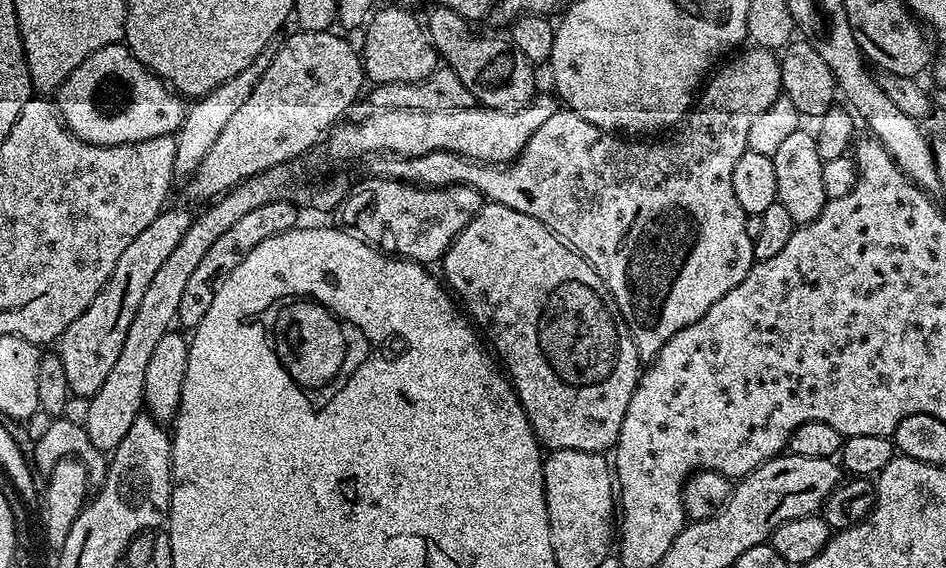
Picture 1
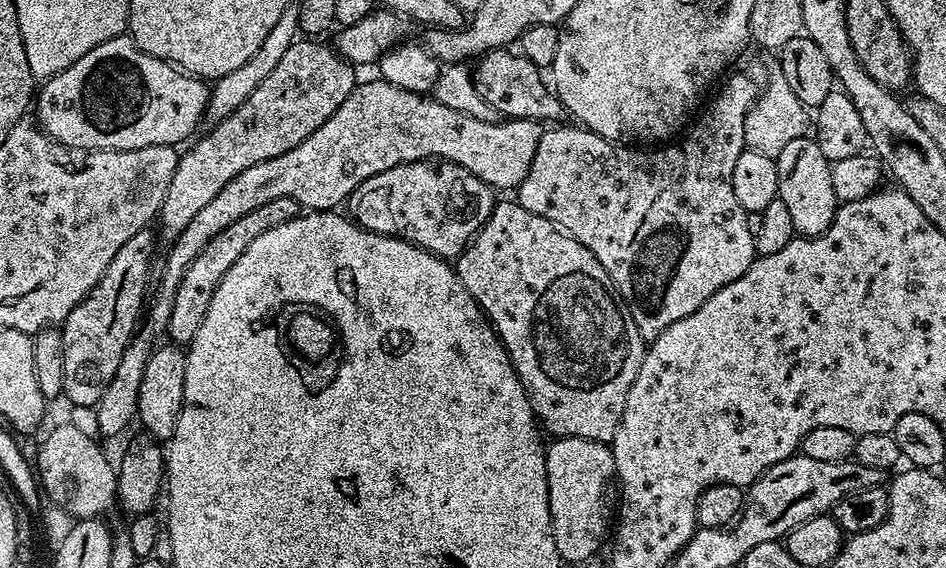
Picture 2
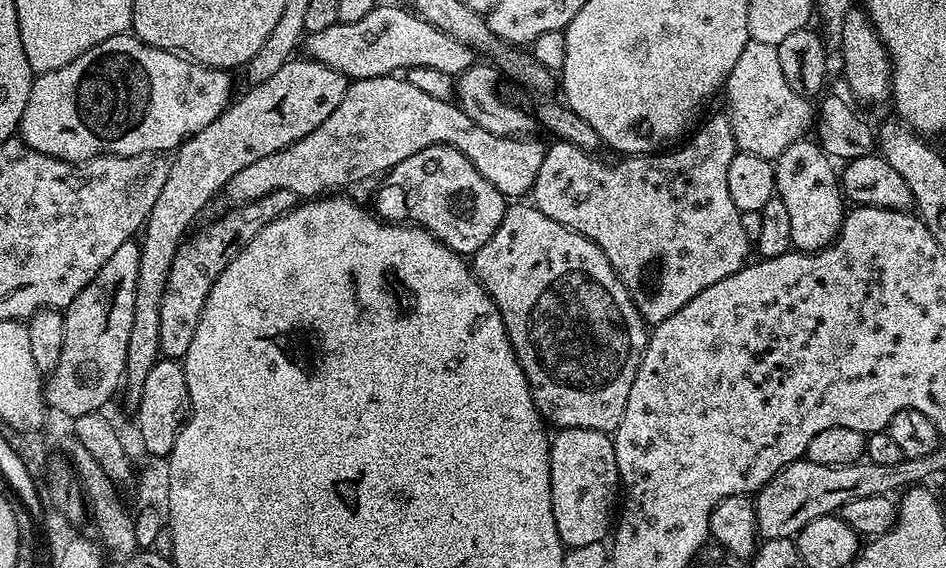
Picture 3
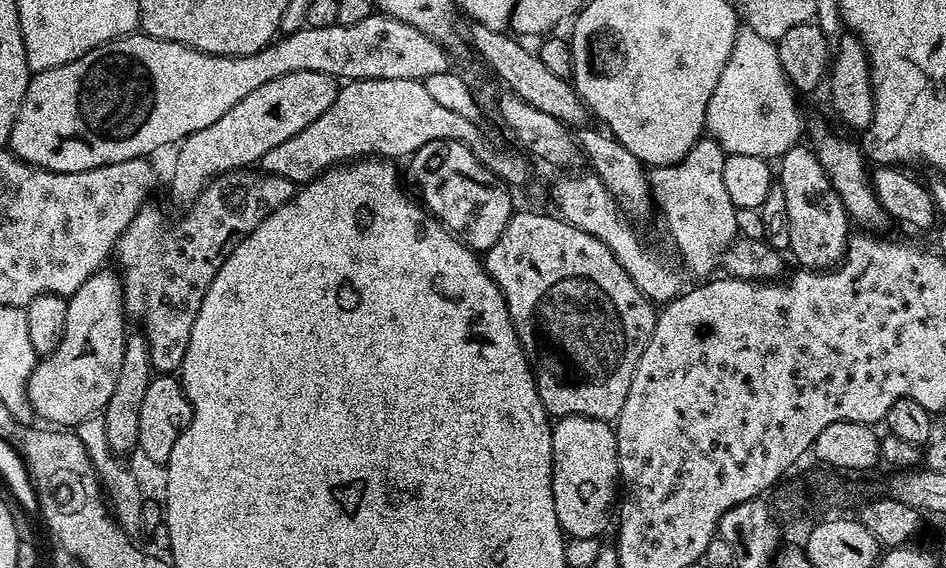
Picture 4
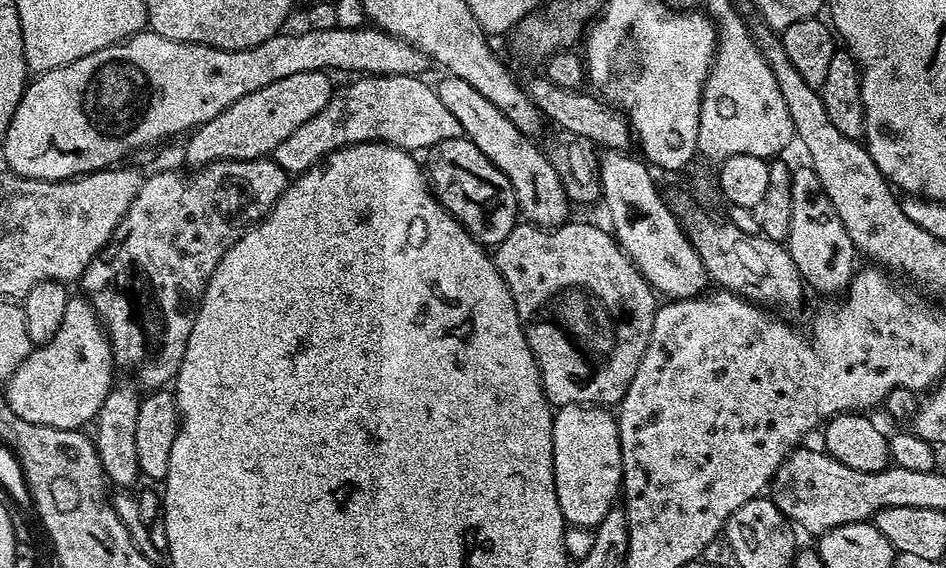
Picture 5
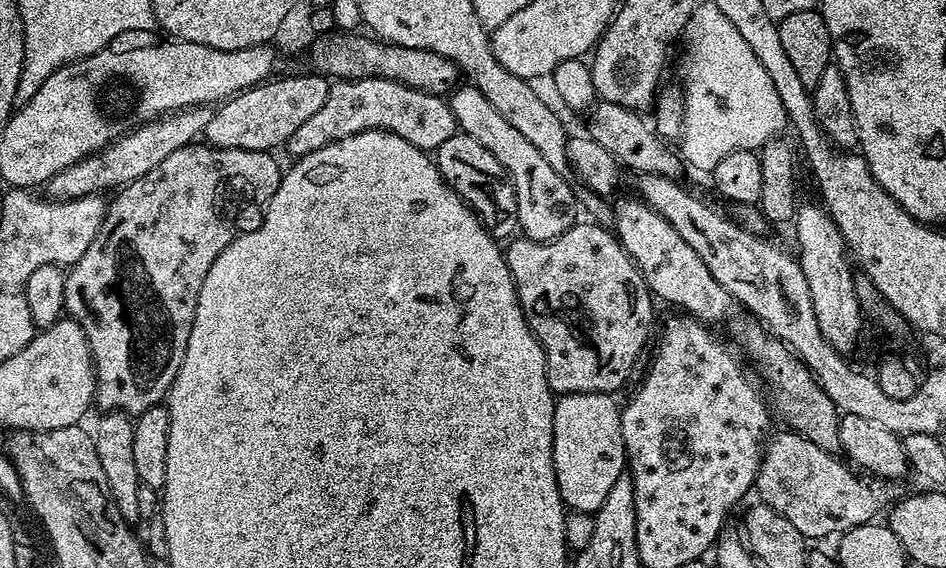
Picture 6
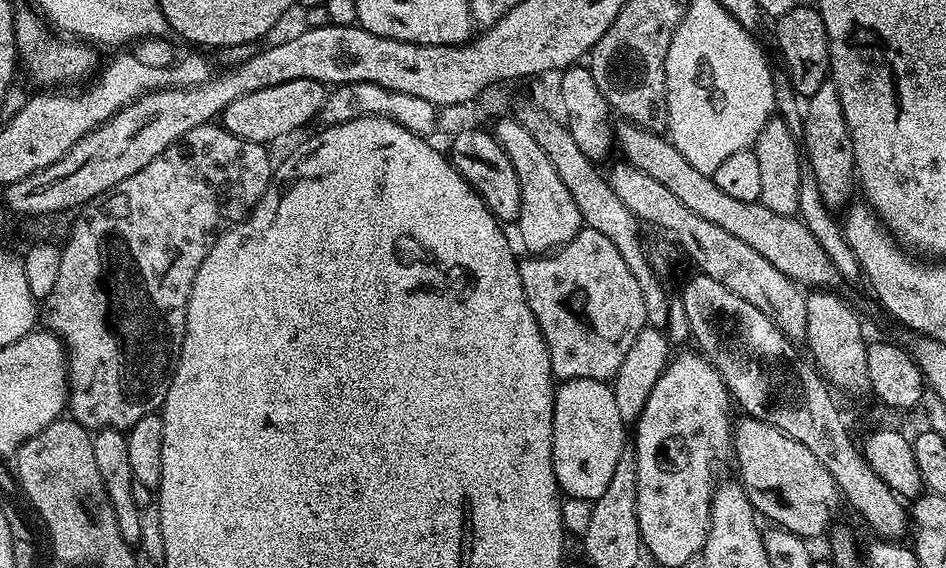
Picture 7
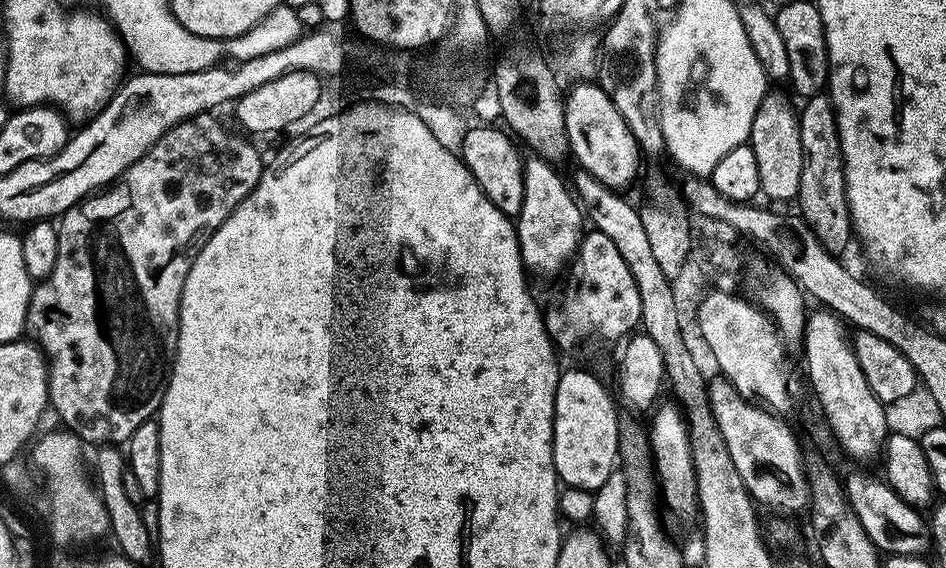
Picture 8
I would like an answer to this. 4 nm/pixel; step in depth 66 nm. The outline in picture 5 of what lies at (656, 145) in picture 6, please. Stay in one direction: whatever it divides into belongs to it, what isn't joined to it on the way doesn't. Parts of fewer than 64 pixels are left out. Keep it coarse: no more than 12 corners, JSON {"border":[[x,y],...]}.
{"border":[[540,74],[526,91],[556,128],[601,149],[634,144],[628,117],[599,95]]}

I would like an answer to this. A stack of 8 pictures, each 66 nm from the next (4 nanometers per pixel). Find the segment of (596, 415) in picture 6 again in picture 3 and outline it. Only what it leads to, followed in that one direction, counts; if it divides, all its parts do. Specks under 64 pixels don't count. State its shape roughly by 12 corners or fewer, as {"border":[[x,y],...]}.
{"border":[[606,432],[550,440],[552,509],[568,550],[601,542],[622,488]]}

